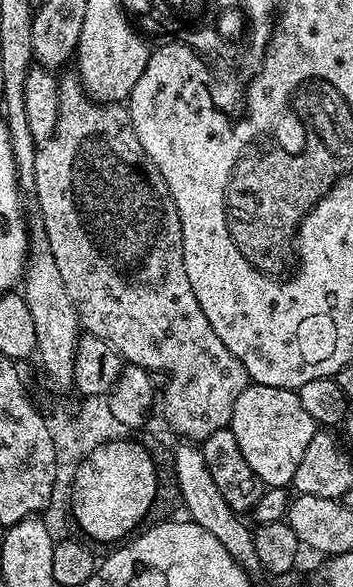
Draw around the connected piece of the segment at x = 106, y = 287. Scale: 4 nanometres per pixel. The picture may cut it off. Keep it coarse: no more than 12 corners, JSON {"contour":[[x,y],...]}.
{"contour":[[63,74],[33,198],[81,330],[186,441],[252,380],[129,106]]}

